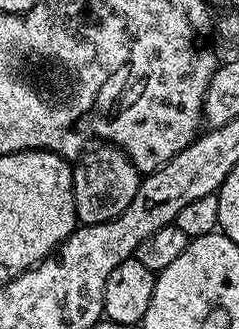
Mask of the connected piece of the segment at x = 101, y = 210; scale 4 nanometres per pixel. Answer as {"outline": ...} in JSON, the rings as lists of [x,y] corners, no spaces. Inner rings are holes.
{"outline":[[[99,141],[88,146],[83,154],[74,160],[71,176],[75,217],[80,224],[86,225],[116,219],[122,211],[129,209],[129,201],[137,197],[141,173],[120,147]]]}

